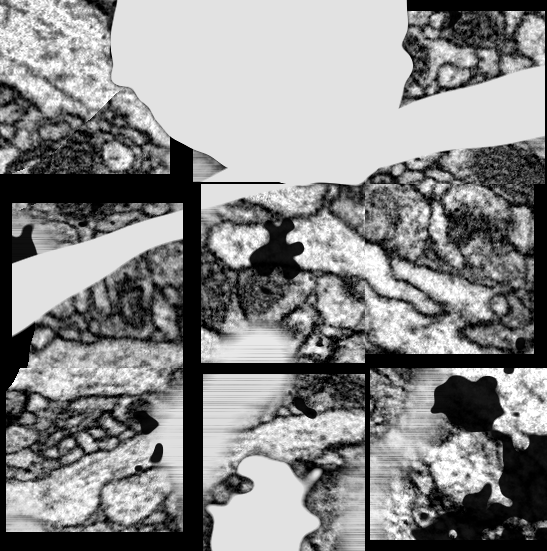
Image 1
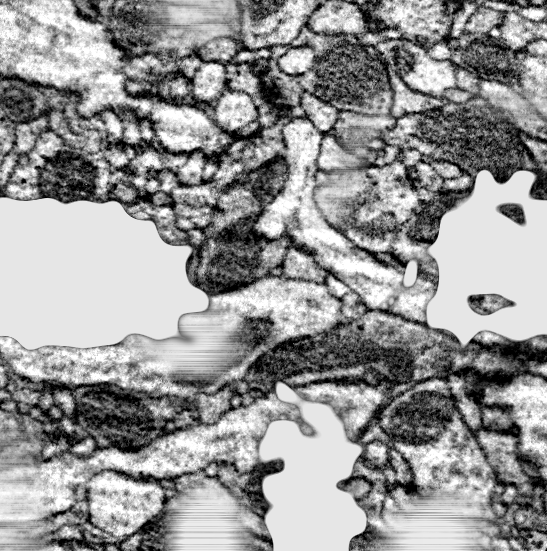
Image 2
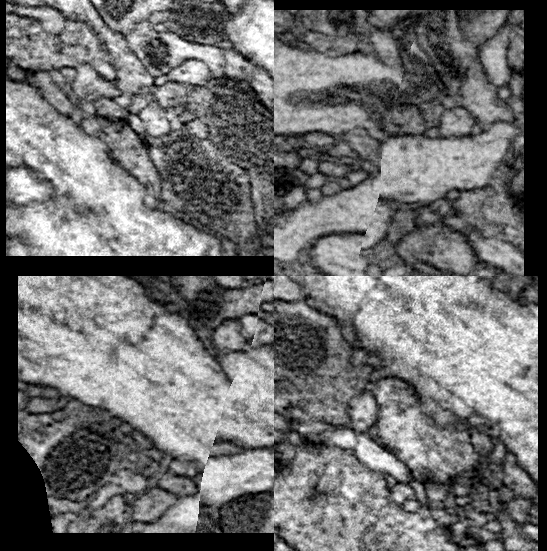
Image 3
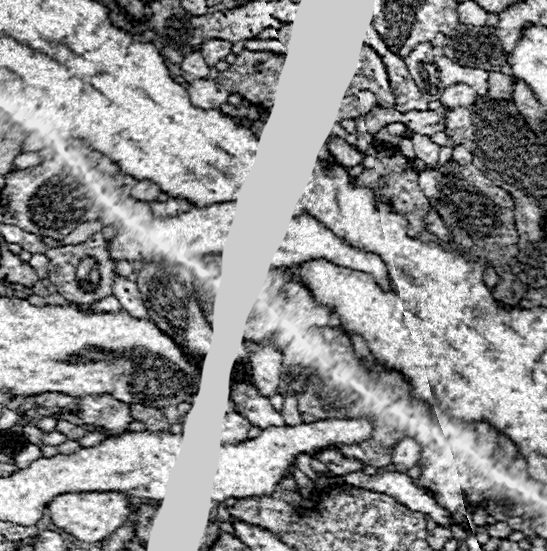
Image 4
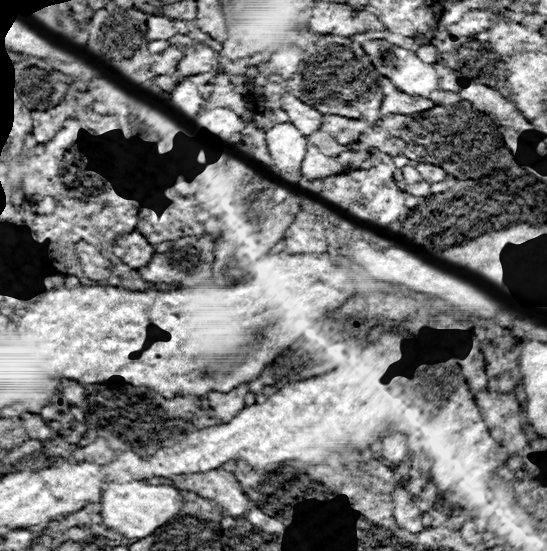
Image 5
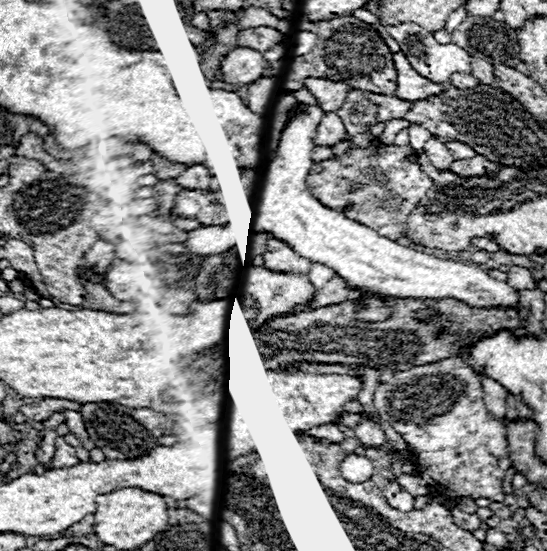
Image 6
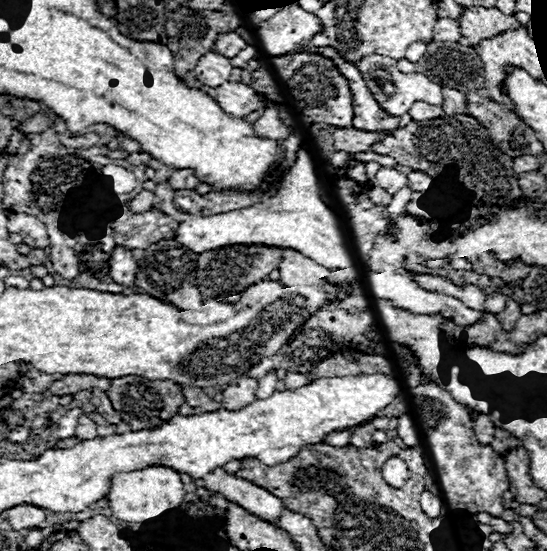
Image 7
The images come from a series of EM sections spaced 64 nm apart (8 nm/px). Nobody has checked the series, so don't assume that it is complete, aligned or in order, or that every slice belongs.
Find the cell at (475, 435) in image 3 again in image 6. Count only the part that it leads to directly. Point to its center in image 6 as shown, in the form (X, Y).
(497, 396)

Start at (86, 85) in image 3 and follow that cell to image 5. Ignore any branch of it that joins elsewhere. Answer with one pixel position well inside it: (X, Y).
(304, 117)

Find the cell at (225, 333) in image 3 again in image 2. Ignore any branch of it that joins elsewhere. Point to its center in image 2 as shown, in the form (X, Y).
(209, 82)

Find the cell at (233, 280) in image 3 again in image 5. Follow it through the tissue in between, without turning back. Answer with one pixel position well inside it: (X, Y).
(159, 28)

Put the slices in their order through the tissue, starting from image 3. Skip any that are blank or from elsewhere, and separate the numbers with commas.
3, 4, 1, 7, 6, 2, 5

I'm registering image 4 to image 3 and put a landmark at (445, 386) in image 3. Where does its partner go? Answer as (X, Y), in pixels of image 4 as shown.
(453, 391)

